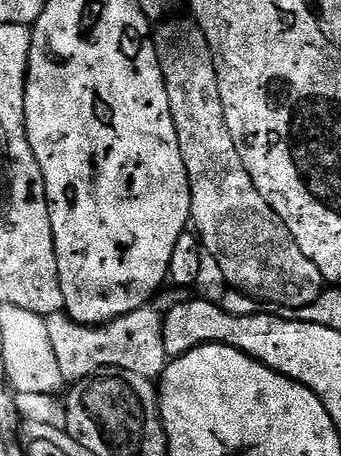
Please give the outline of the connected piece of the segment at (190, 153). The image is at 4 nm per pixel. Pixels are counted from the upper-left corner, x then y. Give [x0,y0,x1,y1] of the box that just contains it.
[152,17,325,309]

